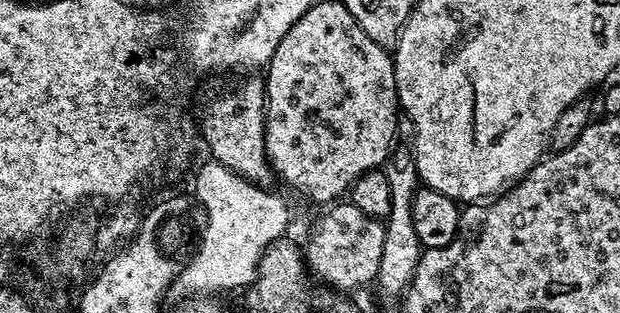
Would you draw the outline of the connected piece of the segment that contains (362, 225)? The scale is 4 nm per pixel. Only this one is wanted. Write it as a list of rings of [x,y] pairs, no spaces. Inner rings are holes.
[[[333,203],[313,225],[309,242],[303,245],[303,256],[308,272],[333,291],[357,289],[376,278],[379,259],[383,259],[384,224],[378,218],[359,211],[352,203]]]

